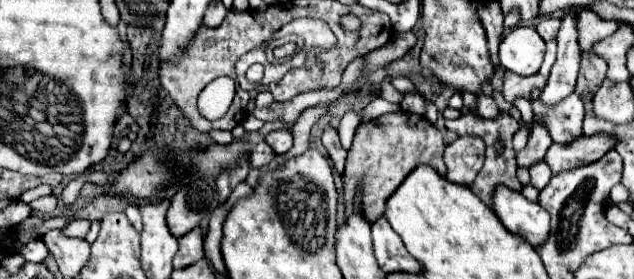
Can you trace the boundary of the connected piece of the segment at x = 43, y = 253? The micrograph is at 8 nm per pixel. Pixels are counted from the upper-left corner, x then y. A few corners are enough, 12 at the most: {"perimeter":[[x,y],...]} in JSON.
{"perimeter":[[41,239],[27,243],[21,253],[27,261],[43,261],[47,247]]}

